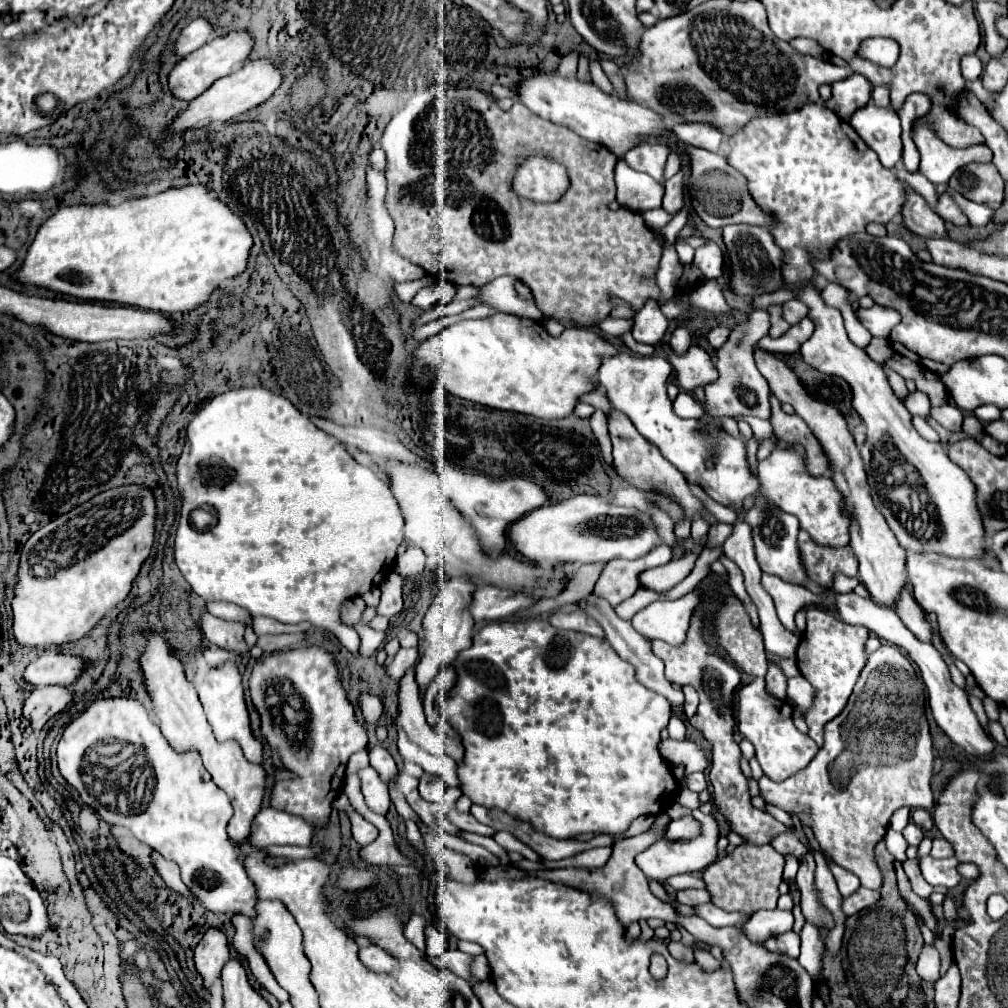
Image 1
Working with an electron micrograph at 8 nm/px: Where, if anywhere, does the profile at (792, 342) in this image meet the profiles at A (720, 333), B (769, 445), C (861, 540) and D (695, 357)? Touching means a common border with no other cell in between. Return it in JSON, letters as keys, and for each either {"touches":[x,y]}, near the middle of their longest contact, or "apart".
{"A":"apart","B":"apart","C":{"touches":[769,351]},"D":"apart"}

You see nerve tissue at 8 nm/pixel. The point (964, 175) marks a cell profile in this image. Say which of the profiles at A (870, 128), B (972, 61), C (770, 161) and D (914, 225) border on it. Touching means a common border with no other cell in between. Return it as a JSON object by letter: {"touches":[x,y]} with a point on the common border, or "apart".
{"A":"apart","B":"apart","C":"apart","D":"apart"}

